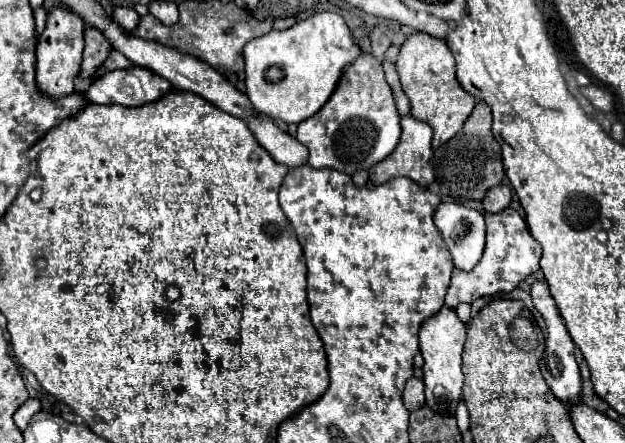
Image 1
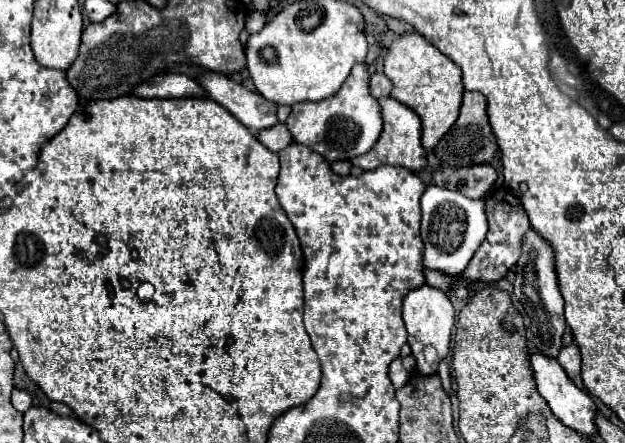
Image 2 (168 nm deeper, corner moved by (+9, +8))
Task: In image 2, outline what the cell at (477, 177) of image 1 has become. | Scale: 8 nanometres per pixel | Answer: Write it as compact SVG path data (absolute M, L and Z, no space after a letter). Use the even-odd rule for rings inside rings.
M464 92L464 100L462 100L462 108L460 108L460 116L454 122L454 126L446 132L446 136L440 140L440 144L436 146L436 156L444 162L444 164L452 164L452 166L472 166L472 164L488 164L492 162L494 154L498 150L496 138L492 134L492 128L488 124L488 114L486 114L486 98L480 92Z

